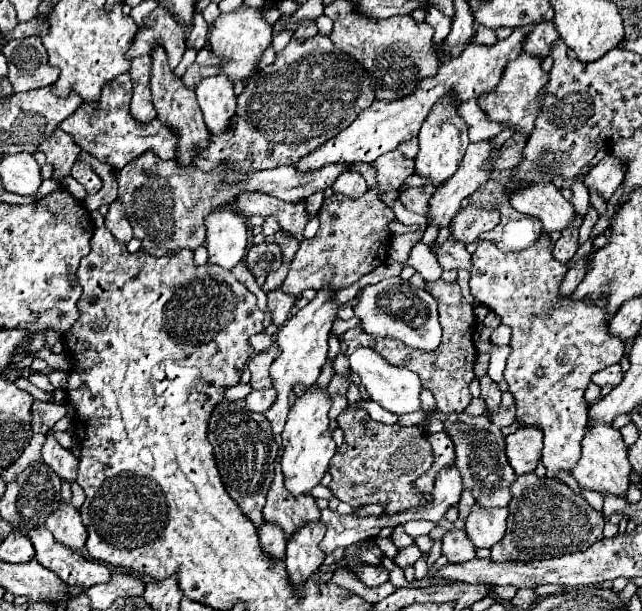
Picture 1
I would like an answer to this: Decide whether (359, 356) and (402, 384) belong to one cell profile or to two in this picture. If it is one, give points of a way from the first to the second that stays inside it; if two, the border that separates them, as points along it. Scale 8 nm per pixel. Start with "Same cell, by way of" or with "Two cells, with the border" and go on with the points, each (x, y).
Same cell, by way of (381, 368)

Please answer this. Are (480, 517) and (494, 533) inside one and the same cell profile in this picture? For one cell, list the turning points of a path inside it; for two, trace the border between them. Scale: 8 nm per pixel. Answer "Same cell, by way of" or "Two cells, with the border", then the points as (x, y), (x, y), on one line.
Same cell, by way of (490, 530)

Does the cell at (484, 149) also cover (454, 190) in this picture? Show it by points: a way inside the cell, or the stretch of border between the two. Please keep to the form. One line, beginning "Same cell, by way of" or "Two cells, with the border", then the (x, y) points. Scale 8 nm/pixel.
Same cell, by way of (468, 170)

